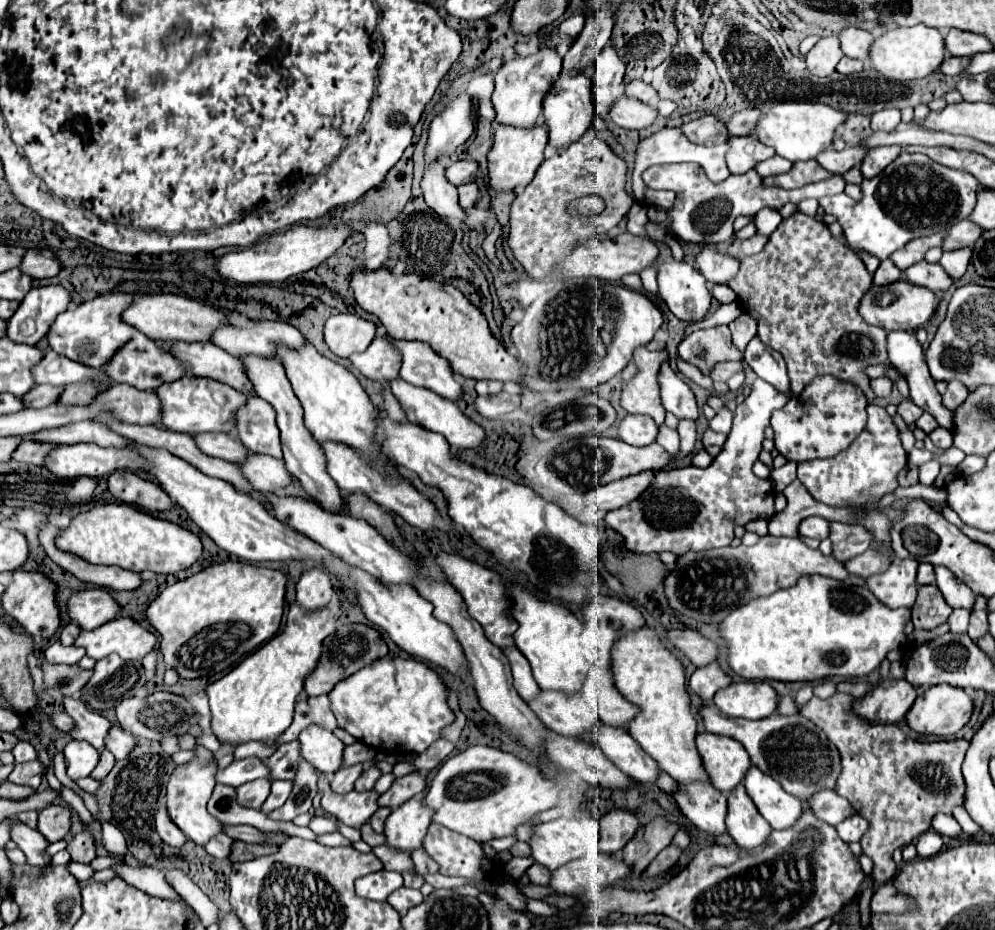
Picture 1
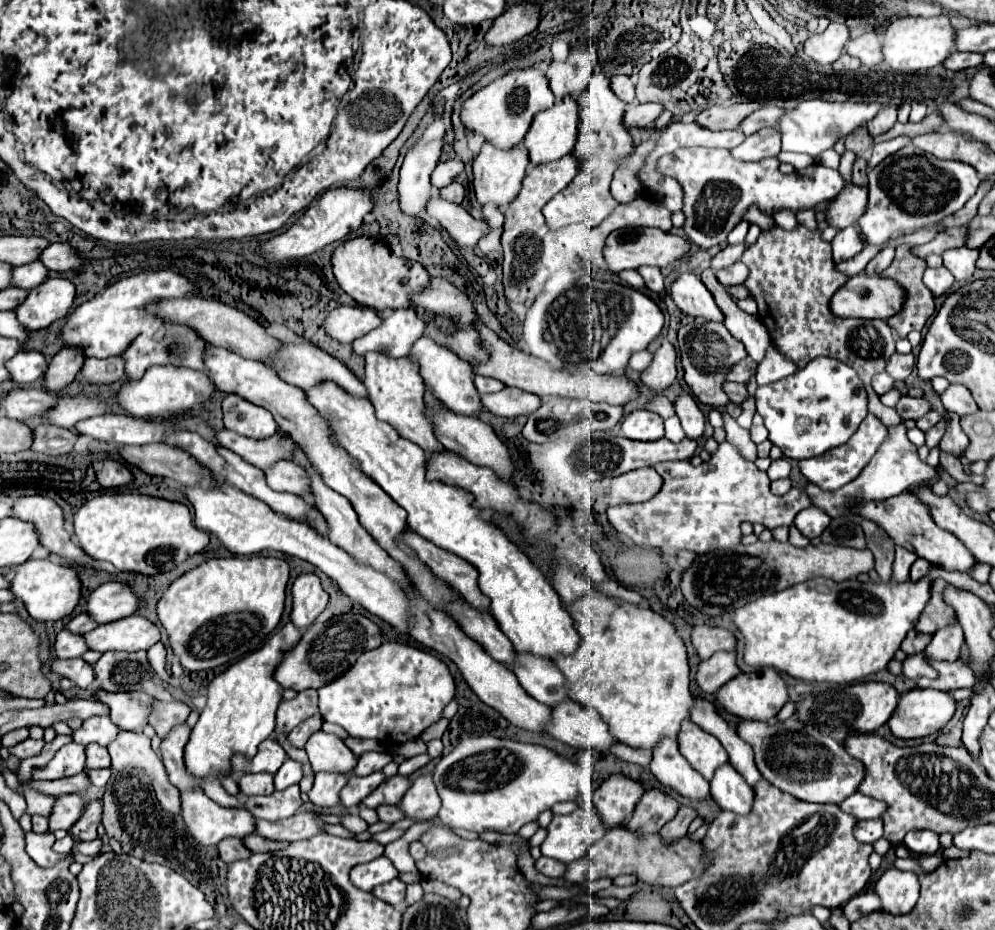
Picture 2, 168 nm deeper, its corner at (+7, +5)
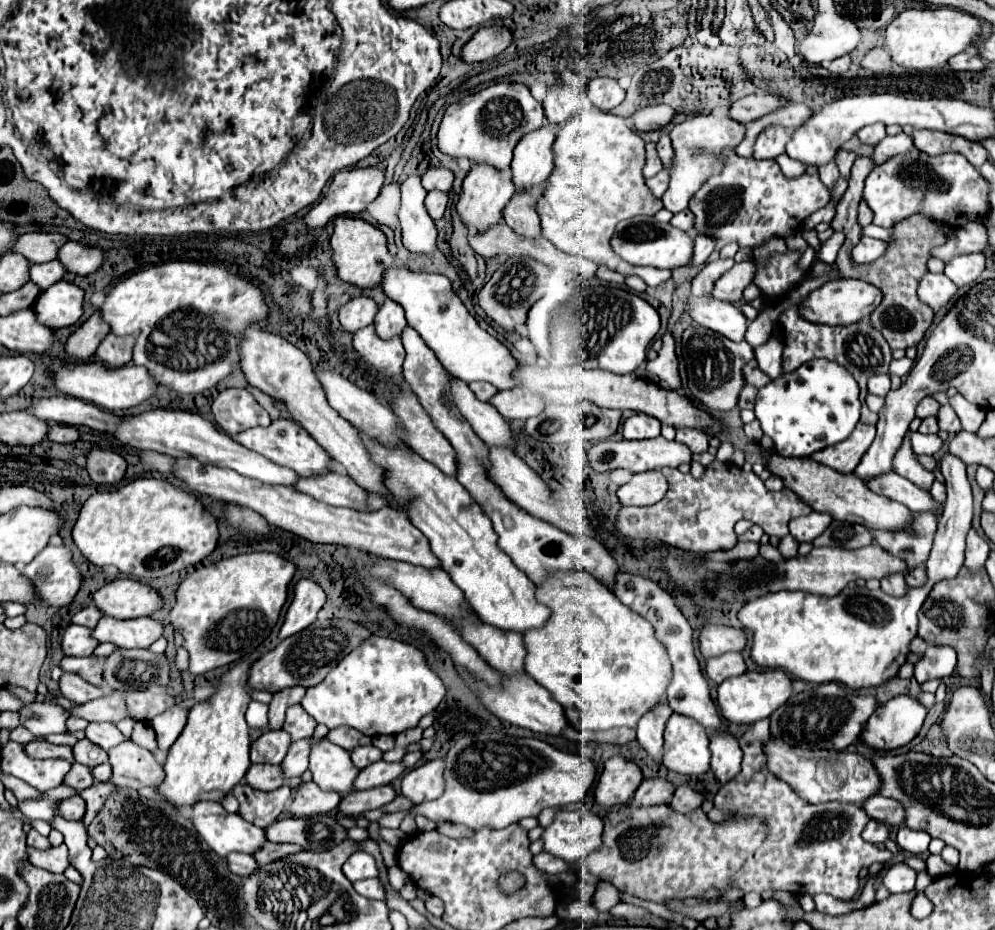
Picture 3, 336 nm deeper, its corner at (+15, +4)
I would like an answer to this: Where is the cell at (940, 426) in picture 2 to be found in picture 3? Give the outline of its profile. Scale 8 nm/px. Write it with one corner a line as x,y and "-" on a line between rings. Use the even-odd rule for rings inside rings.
949,403
941,405
941,411
939,411
937,419
939,419
939,429
941,431
945,431
949,435
955,435
955,433
961,431
961,421
959,421
957,413
953,411
953,407

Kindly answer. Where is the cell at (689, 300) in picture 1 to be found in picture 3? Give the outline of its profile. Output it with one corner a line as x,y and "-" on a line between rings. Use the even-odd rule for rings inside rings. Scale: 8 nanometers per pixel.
689,297
687,307
689,307
691,317
699,325
717,331
735,343
745,339
747,319
745,319
745,315
741,315
741,309
737,309
733,303
717,301
713,297
709,297
709,299
691,299

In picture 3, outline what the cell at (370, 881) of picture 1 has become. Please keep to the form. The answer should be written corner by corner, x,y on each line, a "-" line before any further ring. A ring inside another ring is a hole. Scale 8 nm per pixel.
357,851
353,853
345,865
343,865
343,873
349,881
359,881
359,879
369,879
369,877
377,877
377,865
375,859
365,853
365,851

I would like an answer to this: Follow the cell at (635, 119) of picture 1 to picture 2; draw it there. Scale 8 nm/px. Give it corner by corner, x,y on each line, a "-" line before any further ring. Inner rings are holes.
629,104
623,114
625,126
649,126
661,114
661,104

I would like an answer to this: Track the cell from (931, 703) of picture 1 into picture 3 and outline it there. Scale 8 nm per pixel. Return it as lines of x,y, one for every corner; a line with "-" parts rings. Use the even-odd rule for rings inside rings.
899,695
885,705
879,705
875,713
865,721
861,729
861,741
877,751
891,751
907,745
921,729
927,709
917,699

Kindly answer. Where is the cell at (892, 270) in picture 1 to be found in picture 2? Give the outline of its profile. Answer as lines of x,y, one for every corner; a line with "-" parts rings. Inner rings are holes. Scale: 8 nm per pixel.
883,248
865,268
865,274
867,276
875,276
875,274
881,274
893,260
893,254
895,254
895,248

